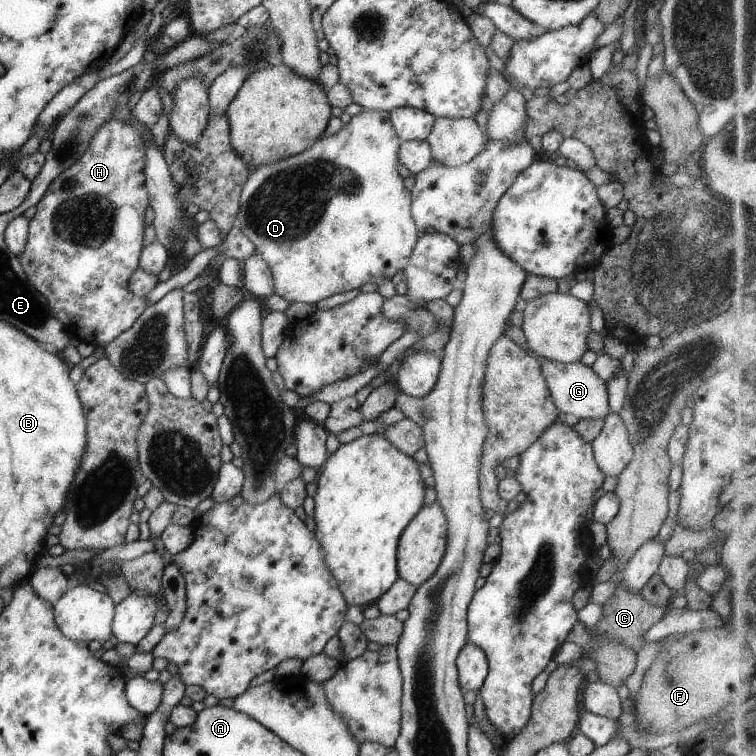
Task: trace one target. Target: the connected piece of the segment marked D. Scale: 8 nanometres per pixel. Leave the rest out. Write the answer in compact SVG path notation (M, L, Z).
M361 109L355 116L352 116L347 124L342 124L339 132L331 134L325 138L317 137L317 140L305 150L271 162L257 166L241 187L239 193L239 206L235 215L234 226L247 236L253 243L254 248L261 254L261 258L267 262L273 278L273 292L288 303L309 303L316 305L319 300L328 298L335 294L340 294L359 288L363 284L373 282L381 284L384 280L389 280L397 271L402 271L411 256L411 249L418 239L415 222L411 218L410 192L403 187L403 178L397 172L399 161L397 160L397 148L399 148L400 138L395 134L393 125L389 120L388 113L383 111Z

